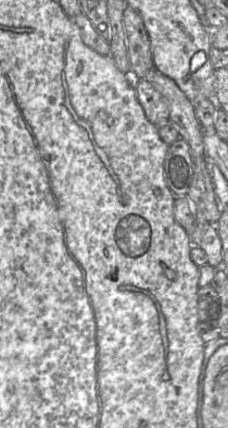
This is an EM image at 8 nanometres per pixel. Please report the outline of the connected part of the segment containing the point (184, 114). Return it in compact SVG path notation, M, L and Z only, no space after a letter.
M154 68L145 78L164 96L169 104L170 120L177 126L180 138L184 139L193 158L205 157L202 128L195 108L184 92L171 78Z

